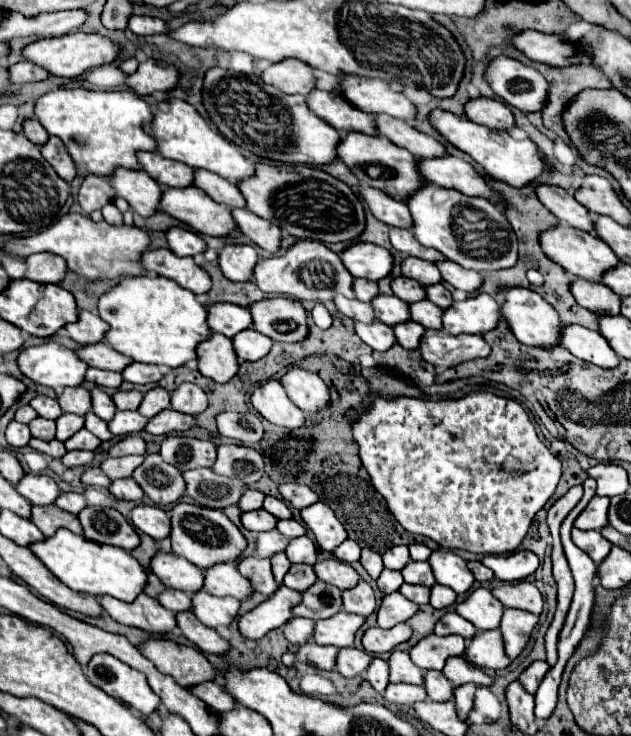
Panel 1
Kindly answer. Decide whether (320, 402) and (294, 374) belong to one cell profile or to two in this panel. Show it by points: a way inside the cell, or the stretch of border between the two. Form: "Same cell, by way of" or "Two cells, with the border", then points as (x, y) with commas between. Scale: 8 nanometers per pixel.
Same cell, by way of (307, 387)

